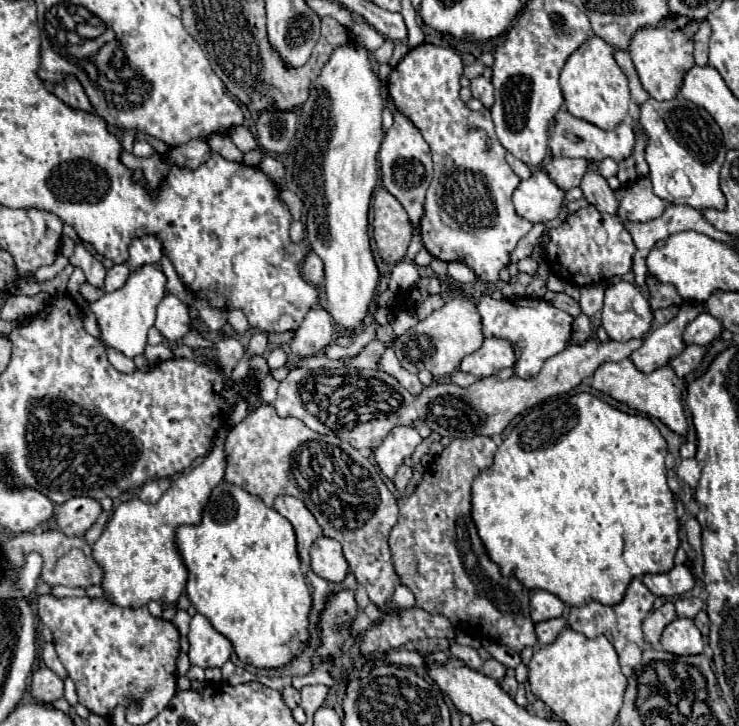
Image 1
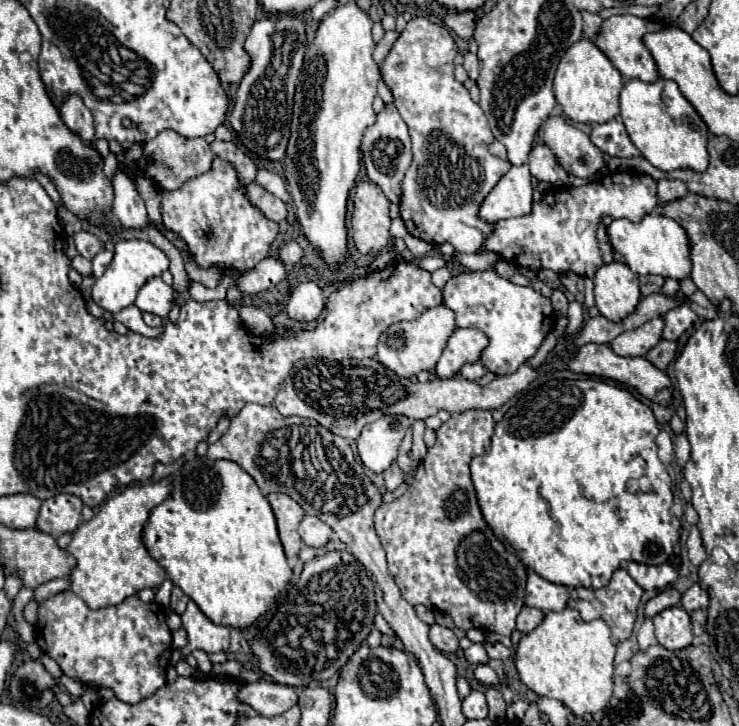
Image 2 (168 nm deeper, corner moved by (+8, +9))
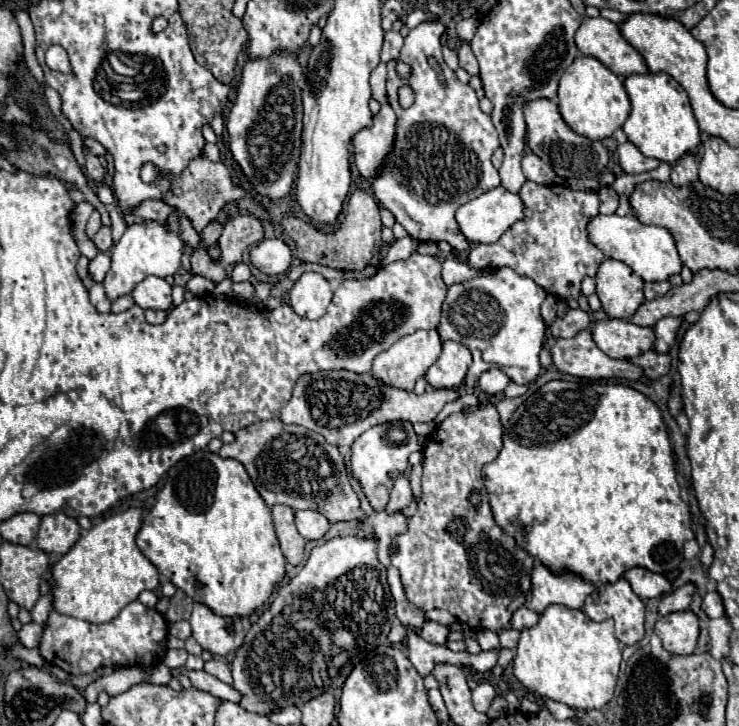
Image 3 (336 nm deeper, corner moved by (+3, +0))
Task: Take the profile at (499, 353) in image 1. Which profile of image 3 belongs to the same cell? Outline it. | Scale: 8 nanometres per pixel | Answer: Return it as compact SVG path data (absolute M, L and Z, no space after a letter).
M444 341L440 359L428 369L426 381L434 389L452 389L464 383L466 371L472 363L472 353L464 343Z

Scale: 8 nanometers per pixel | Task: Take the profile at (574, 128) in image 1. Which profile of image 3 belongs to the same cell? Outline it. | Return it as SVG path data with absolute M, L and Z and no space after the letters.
M630 141L620 143L616 153L618 153L618 163L626 173L644 173L644 171L652 171L660 165L660 161L644 157Z

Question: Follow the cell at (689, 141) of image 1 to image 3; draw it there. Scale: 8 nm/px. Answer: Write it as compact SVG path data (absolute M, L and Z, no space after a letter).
M666 73L632 75L624 81L632 103L630 117L624 123L624 133L646 157L676 165L684 155L696 155L700 147L700 129L692 113L686 91Z

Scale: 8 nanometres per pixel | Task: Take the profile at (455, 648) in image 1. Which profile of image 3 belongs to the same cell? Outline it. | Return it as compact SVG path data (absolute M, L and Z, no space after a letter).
M428 621L424 627L422 627L422 637L428 641L428 643L434 643L434 645L446 645L448 641L448 629L444 625L438 625L434 621Z

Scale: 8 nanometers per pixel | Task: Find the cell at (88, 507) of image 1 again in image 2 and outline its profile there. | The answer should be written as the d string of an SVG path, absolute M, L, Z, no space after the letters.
M57 494L41 504L37 528L53 538L75 532L75 528L81 524L81 508L83 502L77 496Z

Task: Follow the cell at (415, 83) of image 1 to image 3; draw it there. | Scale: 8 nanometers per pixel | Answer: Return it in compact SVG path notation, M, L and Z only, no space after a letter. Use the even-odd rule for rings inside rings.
M424 21L410 29L400 51L400 59L412 67L408 81L398 79L396 61L388 61L388 101L398 115L396 145L384 163L384 173L372 181L372 189L414 241L448 241L456 251L468 251L472 245L460 233L456 209L500 185L500 173L490 161L500 143L490 115L484 115L478 107L474 89L460 83L444 63L440 45L444 31L446 27L440 21ZM430 57L438 63L438 69L430 65ZM404 85L414 91L414 103L408 109L398 101L398 89Z

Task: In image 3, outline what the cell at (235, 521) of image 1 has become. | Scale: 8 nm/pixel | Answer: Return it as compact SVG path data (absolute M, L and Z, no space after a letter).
M210 451L194 453L168 471L156 495L156 505L142 521L136 545L168 581L220 617L250 617L270 599L276 585L282 583L286 575L286 559L278 545L270 507L256 491L252 479L248 479L240 461L222 459Z

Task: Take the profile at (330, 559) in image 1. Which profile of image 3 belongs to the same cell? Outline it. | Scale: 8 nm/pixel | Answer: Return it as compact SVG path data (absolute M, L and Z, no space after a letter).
M296 511L296 527L298 527L298 533L306 541L316 541L316 539L322 539L328 533L330 523L322 513Z

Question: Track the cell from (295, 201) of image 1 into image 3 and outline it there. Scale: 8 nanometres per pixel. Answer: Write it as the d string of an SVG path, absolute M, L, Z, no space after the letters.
M246 213L228 219L218 239L222 251L222 263L226 265L240 263L244 259L244 249L248 251L250 247L258 245L262 239L264 239L264 225L260 217Z

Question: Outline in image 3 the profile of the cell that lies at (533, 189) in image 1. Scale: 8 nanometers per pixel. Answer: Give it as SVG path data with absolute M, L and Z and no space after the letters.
M496 187L472 201L468 205L462 205L456 211L456 221L460 225L460 231L466 235L470 243L494 243L498 241L514 223L524 219L524 201L518 193L510 193L504 187Z

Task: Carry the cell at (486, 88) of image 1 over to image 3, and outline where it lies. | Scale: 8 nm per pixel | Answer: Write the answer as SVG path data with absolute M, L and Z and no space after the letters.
M462 43L462 47L458 49L458 55L460 55L460 67L466 69L470 75L478 75L478 61L468 43Z

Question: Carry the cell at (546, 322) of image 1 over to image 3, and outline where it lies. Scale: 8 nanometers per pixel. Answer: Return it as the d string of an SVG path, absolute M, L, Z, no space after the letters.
M508 267L492 271L492 277L474 277L448 287L438 329L444 341L460 341L472 351L474 363L466 375L468 387L474 387L478 377L490 367L498 367L506 377L510 377L510 381L520 385L532 383L538 377L542 369L538 355L546 333L546 325L540 315L544 299L546 291L542 287L528 277L520 277Z

